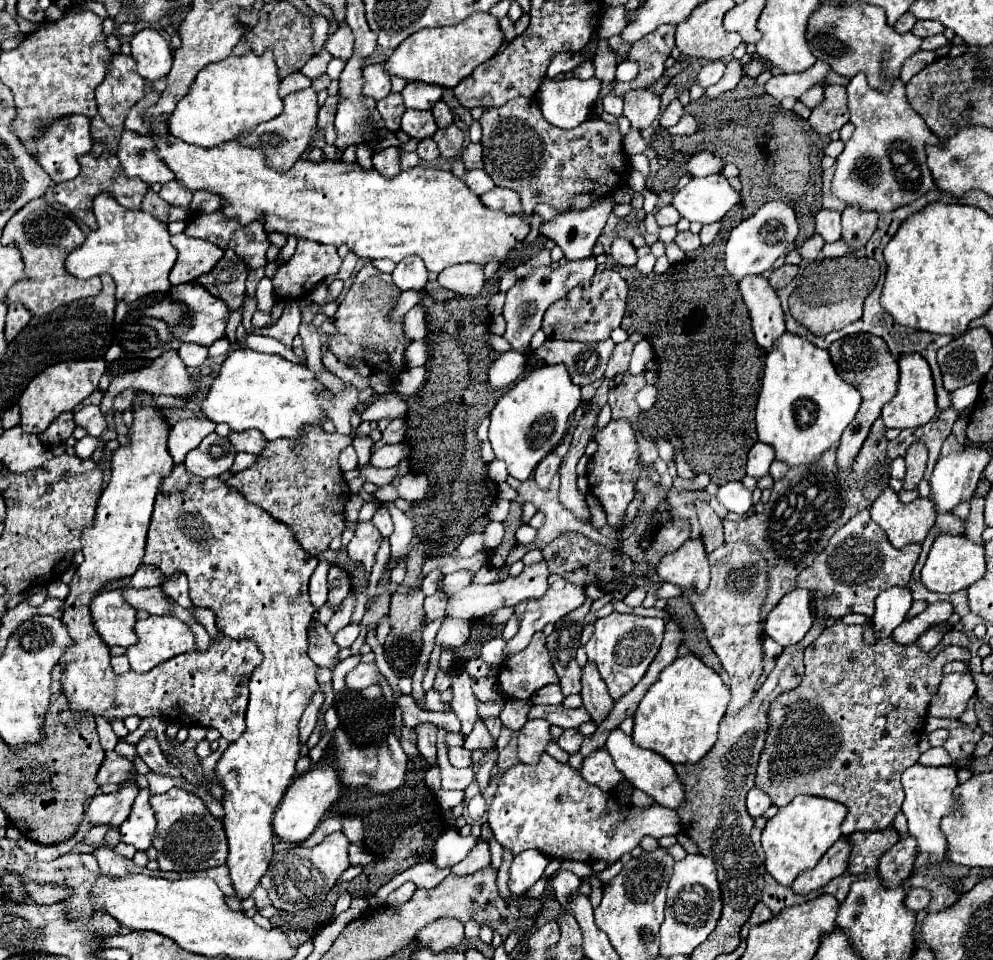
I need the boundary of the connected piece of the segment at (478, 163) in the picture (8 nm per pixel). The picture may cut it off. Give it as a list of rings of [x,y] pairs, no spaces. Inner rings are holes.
[[[470,142],[468,148],[464,148],[462,152],[462,160],[464,160],[464,166],[470,170],[470,168],[482,168],[482,146],[480,142]]]

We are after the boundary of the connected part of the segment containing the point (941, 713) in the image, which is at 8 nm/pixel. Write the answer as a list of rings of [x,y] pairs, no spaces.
[[[946,674],[940,682],[940,688],[936,696],[930,700],[928,714],[936,718],[948,718],[948,720],[958,720],[964,710],[968,700],[972,698],[976,690],[976,684],[972,680],[972,674]]]

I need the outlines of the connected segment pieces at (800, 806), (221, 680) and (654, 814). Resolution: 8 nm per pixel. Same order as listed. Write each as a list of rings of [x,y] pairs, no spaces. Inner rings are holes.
[[[796,796],[788,806],[780,808],[762,830],[762,848],[766,854],[764,864],[768,874],[782,886],[790,886],[802,870],[814,868],[822,854],[842,836],[840,824],[844,822],[846,812],[848,808],[840,802],[818,796]]]
[[[146,400],[144,404],[132,406],[132,412],[134,412],[134,422],[132,422],[132,428],[128,432],[130,444],[120,446],[112,454],[112,476],[110,476],[106,490],[102,492],[102,496],[98,500],[94,524],[90,528],[82,530],[80,540],[82,540],[84,562],[76,568],[72,582],[68,584],[70,594],[64,600],[62,622],[66,624],[66,630],[70,632],[70,638],[74,640],[74,644],[70,648],[66,648],[66,652],[62,654],[62,660],[58,662],[58,666],[62,668],[62,678],[60,678],[62,692],[68,696],[68,706],[70,706],[70,712],[74,712],[74,714],[90,712],[92,716],[104,716],[108,722],[112,722],[114,718],[124,720],[128,716],[156,716],[156,718],[162,718],[164,722],[174,722],[180,726],[184,720],[186,726],[196,724],[202,728],[216,728],[224,740],[234,742],[244,732],[244,712],[246,712],[246,704],[248,704],[250,674],[262,662],[262,654],[260,654],[254,640],[250,640],[250,638],[232,640],[218,630],[218,638],[212,638],[208,650],[204,650],[204,652],[194,650],[194,652],[186,652],[178,658],[174,656],[174,660],[166,660],[166,664],[158,664],[158,668],[152,668],[146,674],[128,672],[128,674],[118,676],[110,668],[108,646],[102,642],[102,638],[98,636],[98,632],[92,626],[92,618],[90,618],[92,596],[108,580],[132,576],[138,570],[138,566],[142,564],[144,544],[146,544],[146,534],[148,534],[148,524],[150,524],[154,500],[160,492],[162,480],[174,468],[174,462],[172,462],[168,448],[166,448],[166,438],[168,438],[170,426],[162,420],[162,414],[158,412],[158,408],[152,406],[150,400]]]
[[[542,754],[538,764],[534,766],[516,764],[498,778],[498,790],[488,808],[488,824],[492,828],[494,838],[502,844],[502,848],[508,848],[512,854],[536,848],[550,860],[566,860],[566,858],[576,862],[602,860],[608,866],[618,862],[624,854],[630,854],[644,836],[660,840],[662,836],[680,832],[680,820],[674,810],[664,808],[660,804],[652,804],[648,808],[620,806],[610,792],[602,792],[598,786],[590,786],[586,780],[582,780],[578,770],[570,768],[568,764],[556,762],[548,754]]]

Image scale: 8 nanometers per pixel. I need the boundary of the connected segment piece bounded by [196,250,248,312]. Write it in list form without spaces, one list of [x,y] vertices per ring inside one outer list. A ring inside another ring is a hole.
[[[226,250],[224,258],[208,274],[198,276],[196,282],[202,284],[208,292],[212,292],[212,296],[224,300],[228,310],[234,312],[242,306],[246,296],[246,290],[244,290],[246,274],[248,274],[248,268],[246,264],[242,264],[242,258]]]

